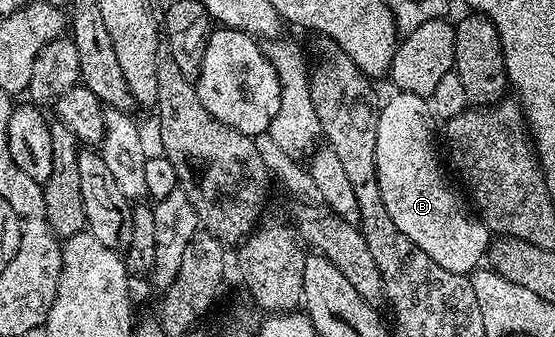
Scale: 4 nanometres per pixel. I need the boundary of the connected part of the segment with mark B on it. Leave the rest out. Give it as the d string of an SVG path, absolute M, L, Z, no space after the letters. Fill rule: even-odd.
M404 93L394 94L384 103L383 109L378 110L379 122L377 131L377 147L375 148L375 165L381 178L383 202L387 204L389 215L401 233L421 247L427 255L432 257L441 267L454 273L470 275L480 268L489 244L489 230L482 220L470 208L463 206L463 201L447 186L447 177L439 166L439 157L435 154L435 137L431 134L431 125L427 122L429 105L424 98Z

